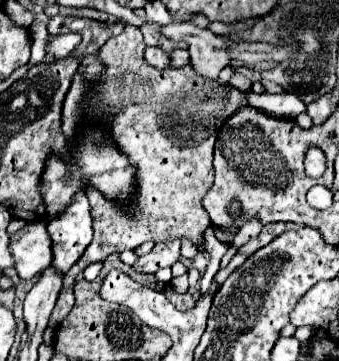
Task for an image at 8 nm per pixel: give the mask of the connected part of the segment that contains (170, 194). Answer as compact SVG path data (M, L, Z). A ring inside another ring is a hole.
M126 26L120 36L110 38L96 54L96 58L104 62L100 80L88 84L82 72L78 72L66 94L62 130L68 144L76 148L76 134L84 122L104 128L136 170L136 180L134 194L128 202L108 200L92 186L84 188L92 206L94 240L84 250L84 256L64 274L64 286L48 322L50 328L56 328L72 310L74 280L88 264L104 260L112 252L134 250L148 240L158 244L188 236L198 244L198 250L204 250L202 234L210 226L210 220L208 212L202 208L202 198L208 194L214 180L212 152L216 132L232 112L246 104L246 100L234 86L204 80L196 76L190 66L156 70L144 62L142 52L144 38L140 28ZM108 68L116 68L116 72L108 72Z

